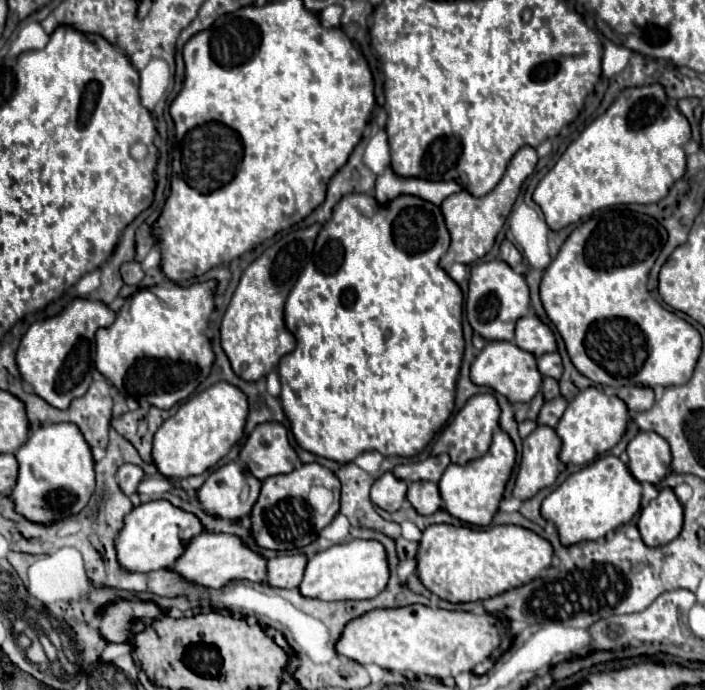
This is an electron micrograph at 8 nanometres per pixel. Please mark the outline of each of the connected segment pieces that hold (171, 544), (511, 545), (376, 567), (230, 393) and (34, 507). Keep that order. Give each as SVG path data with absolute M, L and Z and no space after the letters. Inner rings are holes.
M161 499L141 503L133 507L133 511L125 517L123 527L115 539L117 561L121 569L129 573L149 573L169 567L183 553L183 541L199 533L203 533L203 527L197 517L173 507L169 501Z
M429 525L423 531L417 549L417 573L421 583L435 593L439 599L449 603L473 603L505 593L529 579L535 579L539 571L549 567L553 559L553 547L549 541L541 539L529 529L517 525L493 525L491 529L471 529L471 527L453 527L453 525Z
M353 539L351 543L333 545L321 553L309 557L299 591L303 597L321 599L321 601L371 599L385 589L387 579L389 579L389 569L387 569L383 545L377 541Z
M219 381L203 393L187 399L179 411L165 419L153 437L153 463L167 479L201 475L213 467L241 439L247 415L247 397L227 381Z
M73 423L45 425L31 431L27 443L19 447L15 457L19 463L19 477L9 495L15 513L31 523L53 525L85 509L95 489L93 457L81 431L77 431Z

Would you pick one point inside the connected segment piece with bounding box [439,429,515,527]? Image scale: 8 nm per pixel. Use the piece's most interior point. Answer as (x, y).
(471, 493)

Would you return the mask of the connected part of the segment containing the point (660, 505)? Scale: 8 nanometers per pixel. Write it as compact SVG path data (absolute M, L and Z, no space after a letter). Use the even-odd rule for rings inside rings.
M661 489L659 497L641 509L637 527L647 547L661 547L681 533L683 507L673 489Z

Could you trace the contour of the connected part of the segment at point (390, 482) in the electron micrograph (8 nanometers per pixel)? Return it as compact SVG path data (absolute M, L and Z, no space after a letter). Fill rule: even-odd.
M387 471L373 483L371 501L385 511L397 511L405 501L405 491L407 483L401 483L399 479L393 477L391 471Z

